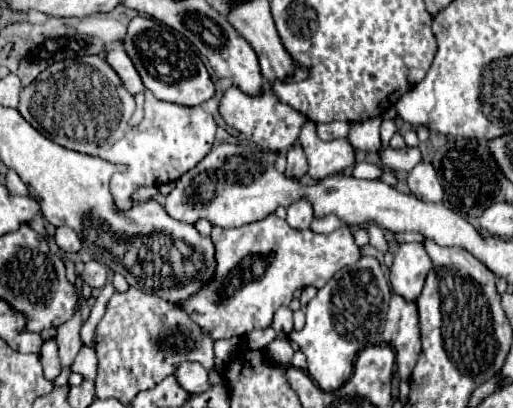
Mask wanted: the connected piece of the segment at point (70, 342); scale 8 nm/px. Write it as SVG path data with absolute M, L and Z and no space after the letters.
M77 312L69 322L65 322L63 326L57 328L55 342L57 342L57 348L59 348L59 358L61 358L63 372L61 372L59 378L55 378L53 388L59 388L59 386L65 386L67 384L67 378L71 374L69 372L69 366L71 366L71 362L75 360L77 352L83 346L81 336L79 336L79 330L81 330L81 312Z

